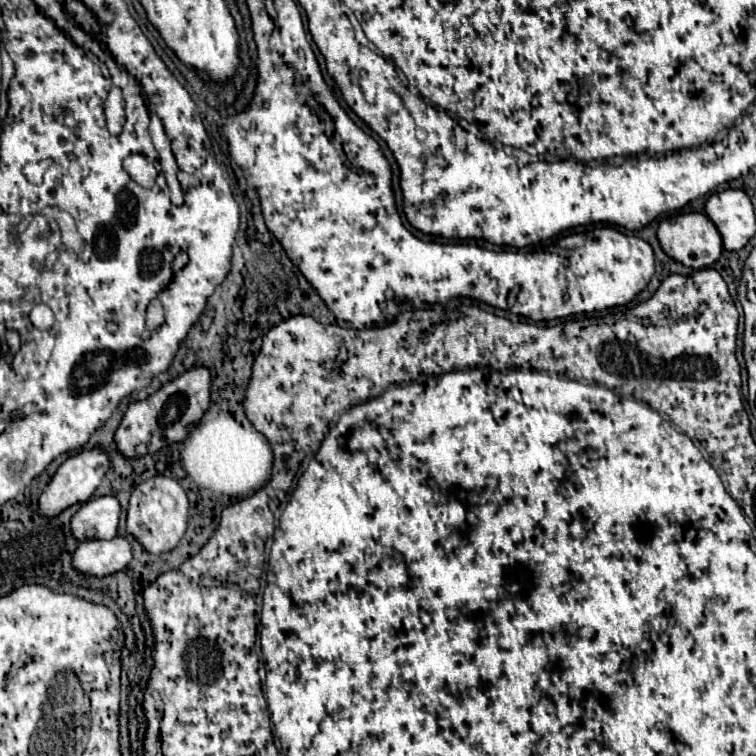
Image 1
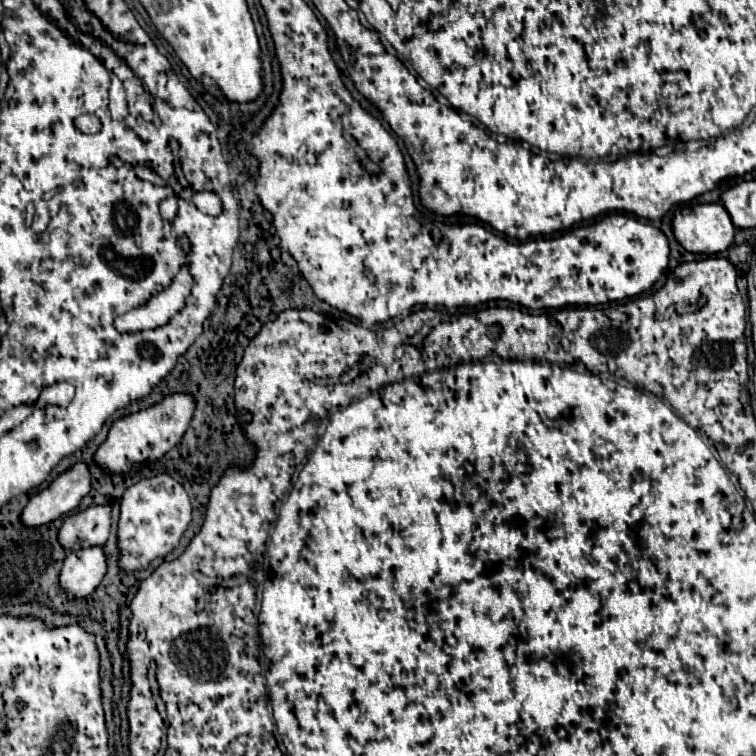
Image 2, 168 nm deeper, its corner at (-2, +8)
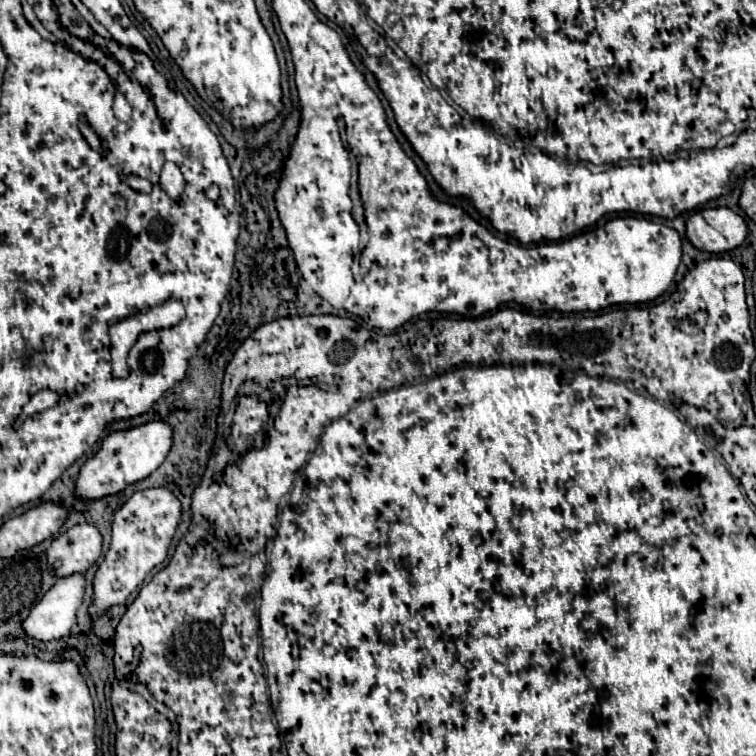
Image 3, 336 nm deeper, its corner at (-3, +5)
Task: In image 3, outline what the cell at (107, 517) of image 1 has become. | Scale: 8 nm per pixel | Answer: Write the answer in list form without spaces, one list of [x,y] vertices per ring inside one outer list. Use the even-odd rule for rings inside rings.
[[[90,523],[74,525],[68,531],[54,537],[48,547],[48,567],[60,575],[72,575],[76,571],[88,571],[102,553],[102,535],[98,527]]]

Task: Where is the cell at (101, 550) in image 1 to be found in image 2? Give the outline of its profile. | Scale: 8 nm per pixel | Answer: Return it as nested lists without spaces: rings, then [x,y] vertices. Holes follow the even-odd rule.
[[[101,546],[81,548],[67,554],[63,564],[59,586],[67,592],[69,598],[89,596],[107,572],[107,556]]]

